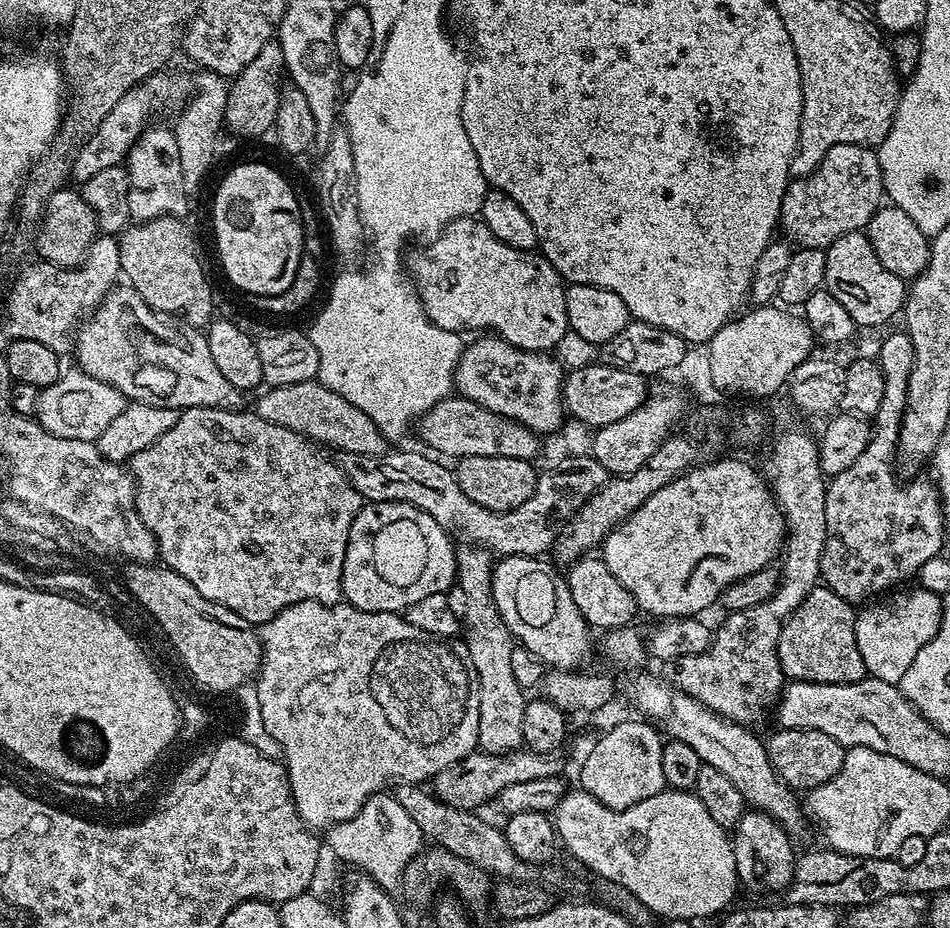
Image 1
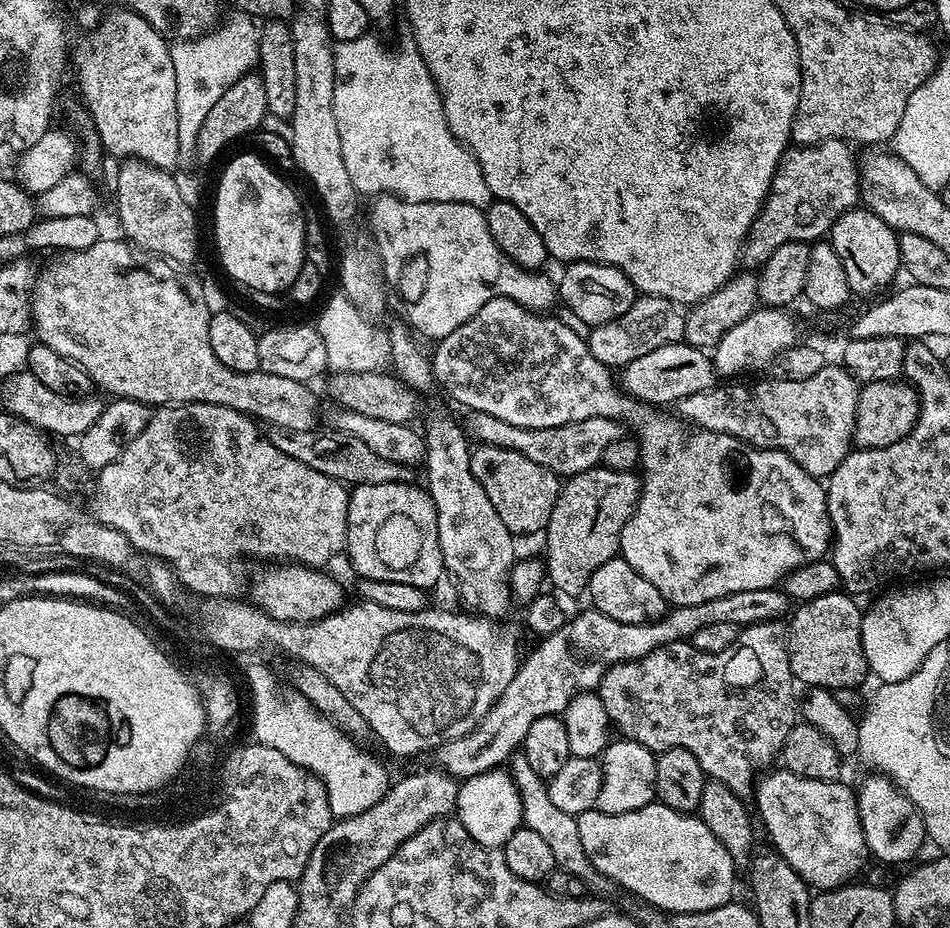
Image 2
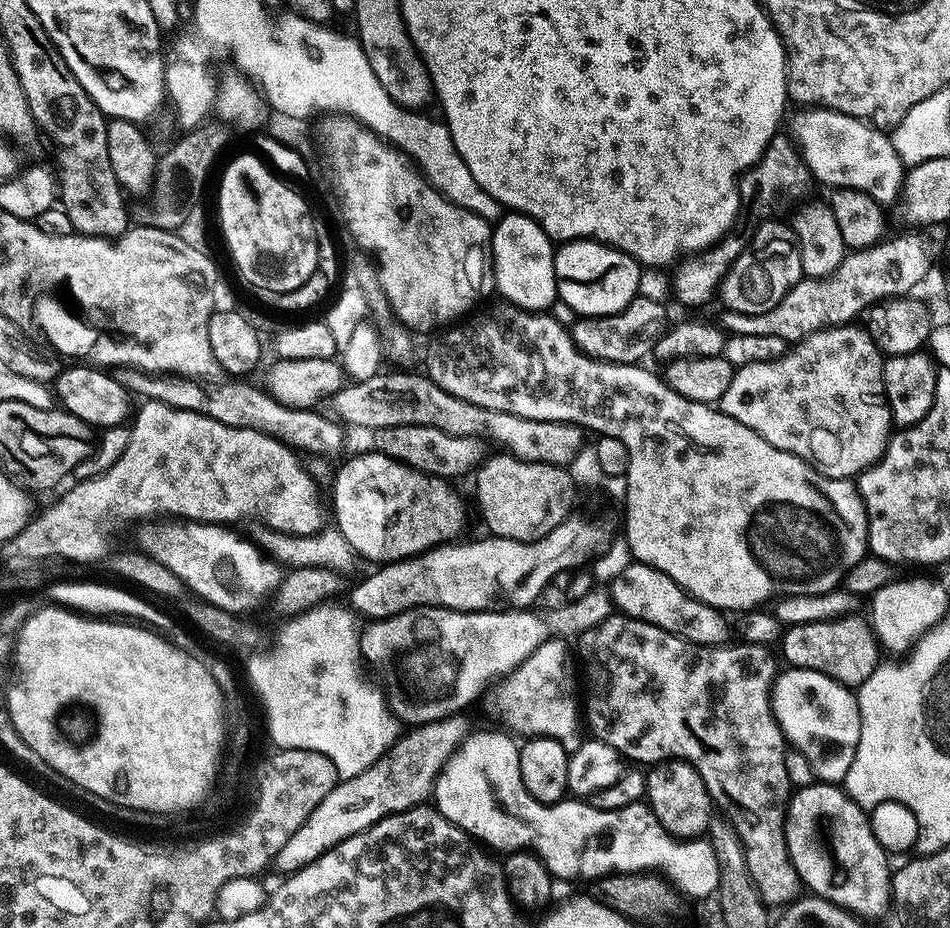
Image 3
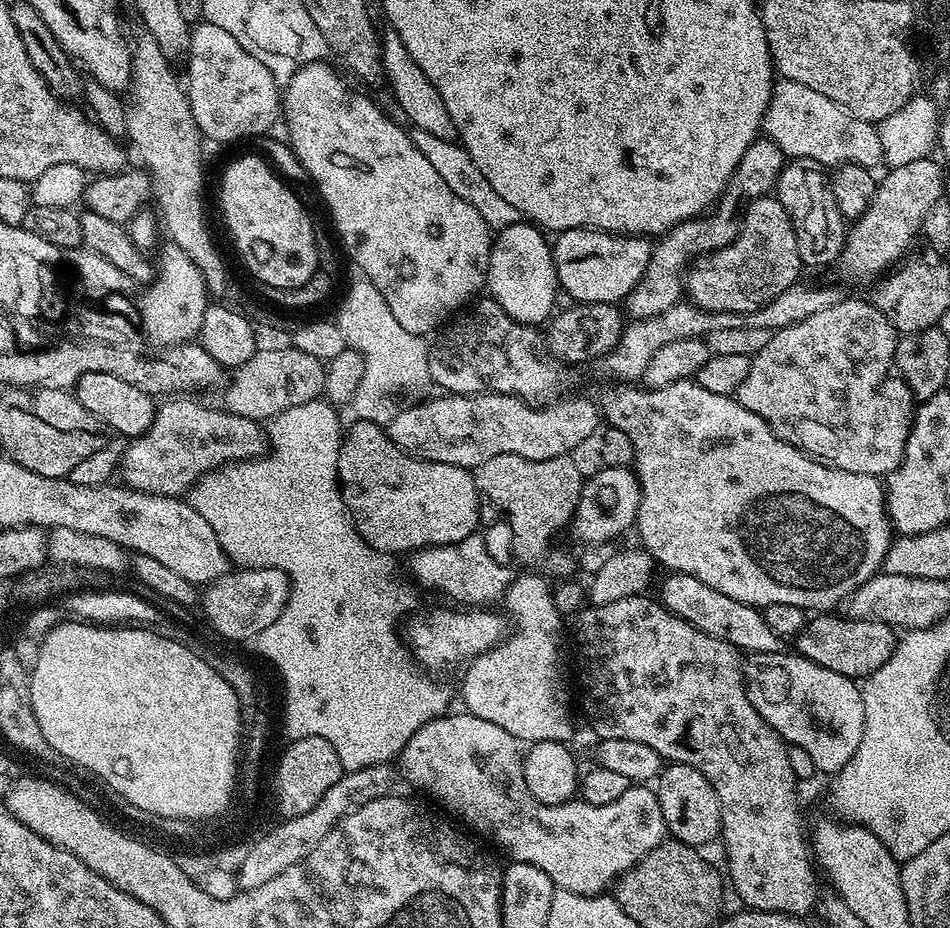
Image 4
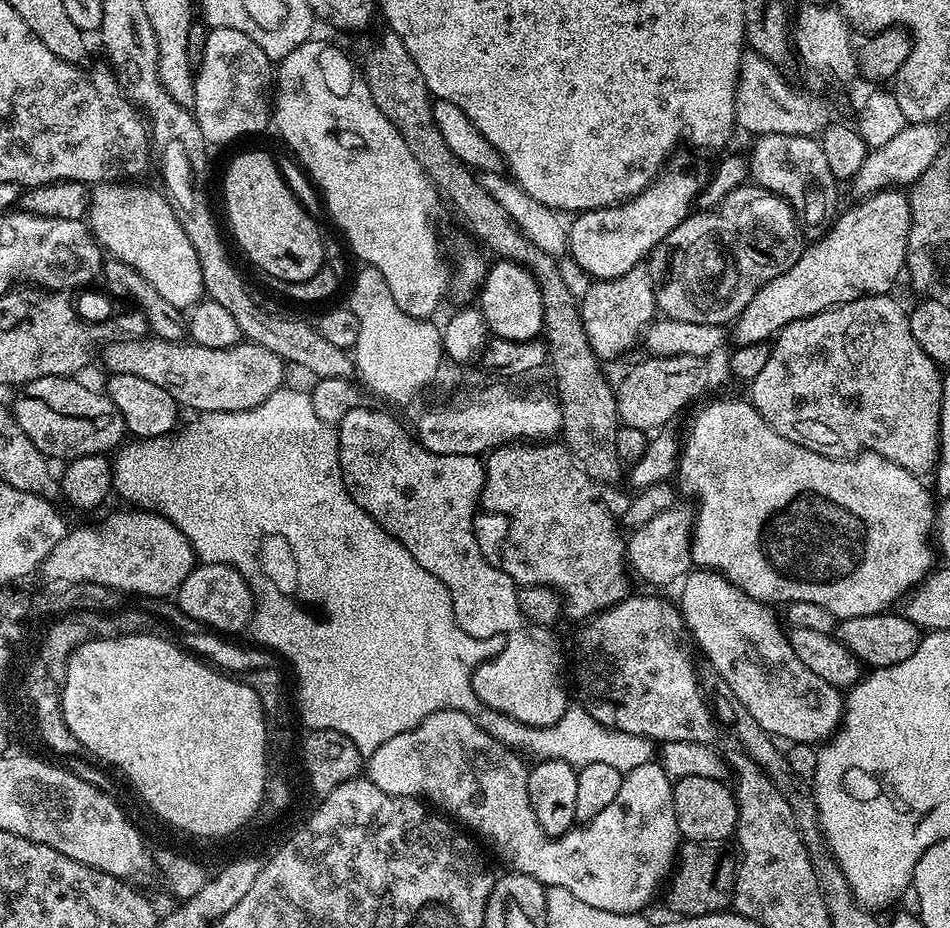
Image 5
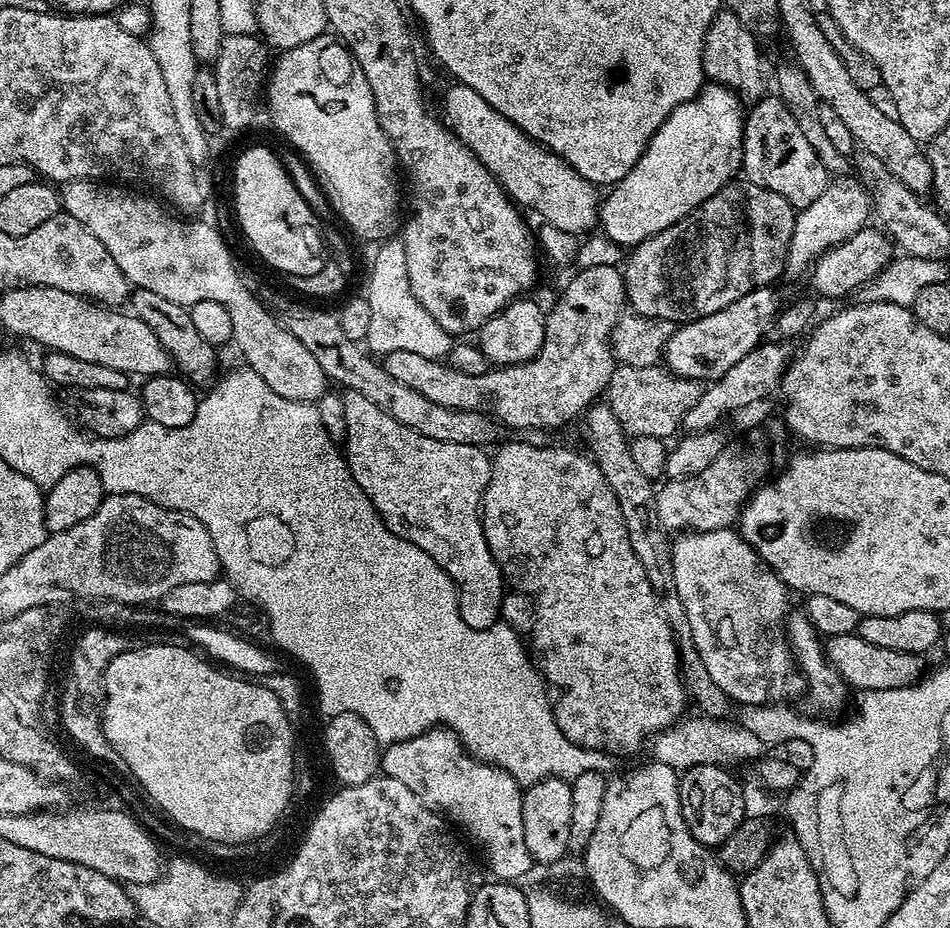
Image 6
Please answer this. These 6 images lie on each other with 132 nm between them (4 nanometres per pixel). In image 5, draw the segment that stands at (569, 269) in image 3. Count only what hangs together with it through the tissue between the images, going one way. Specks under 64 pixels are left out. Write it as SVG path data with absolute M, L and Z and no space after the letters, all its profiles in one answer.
M673 155L660 175L637 196L632 196L629 200L623 200L621 204L614 204L610 208L595 208L589 212L579 213L573 219L576 221L571 221L568 229L568 252L582 271L592 275L593 281L613 280L626 274L626 270L651 256L652 251L662 242L662 238L666 238L666 234L670 234L670 230L674 230L674 226L681 224L693 211L700 190L706 183L706 172L696 164L688 164L687 158L680 155Z

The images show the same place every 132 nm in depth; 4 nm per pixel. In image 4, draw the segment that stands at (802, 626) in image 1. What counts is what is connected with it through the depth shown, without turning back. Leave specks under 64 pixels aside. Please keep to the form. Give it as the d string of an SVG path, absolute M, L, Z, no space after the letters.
M816 614L808 621L808 625L803 628L795 637L795 651L803 656L805 660L814 662L818 666L826 666L826 670L834 670L838 674L848 676L854 682L863 681L874 674L894 654L898 643L898 632L895 627L880 621L858 621L849 618L839 620L836 614Z

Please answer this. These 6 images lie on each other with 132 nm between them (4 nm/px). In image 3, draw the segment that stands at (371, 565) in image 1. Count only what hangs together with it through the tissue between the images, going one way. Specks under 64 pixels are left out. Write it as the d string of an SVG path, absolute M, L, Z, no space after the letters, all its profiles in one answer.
M367 450L361 456L352 456L340 469L336 472L336 481L332 484L332 500L330 496L330 508L336 511L336 524L335 527L346 538L346 542L352 547L353 553L357 557L360 556L364 560L373 560L373 565L379 566L381 564L393 564L395 560L405 560L411 556L419 556L420 553L428 551L430 548L435 548L437 544L441 543L445 539L444 532L456 531L463 518L464 510L460 506L460 500L456 497L455 492L448 486L449 481L447 479L430 476L427 472L419 472L416 468L406 466L402 462L398 462L394 458L390 458L386 454L375 450Z

